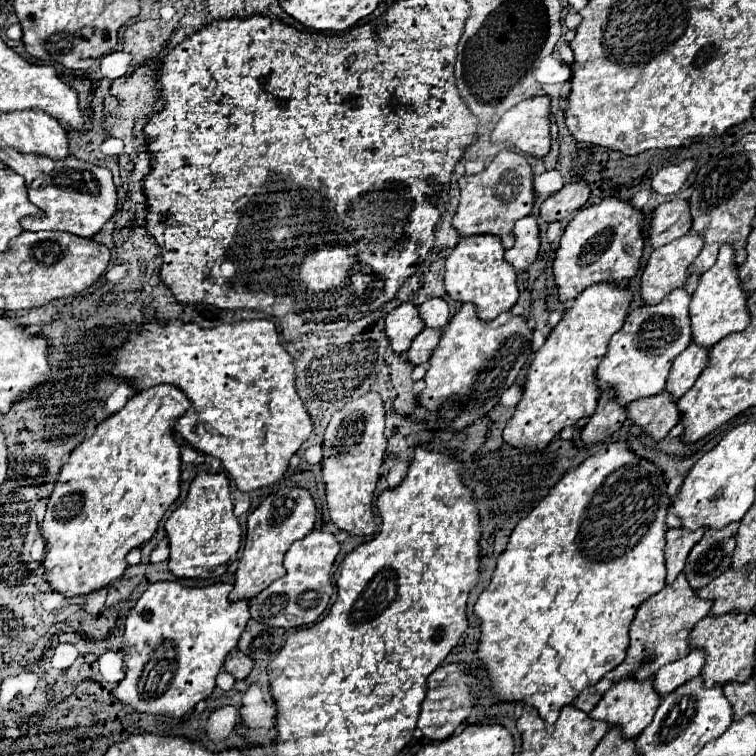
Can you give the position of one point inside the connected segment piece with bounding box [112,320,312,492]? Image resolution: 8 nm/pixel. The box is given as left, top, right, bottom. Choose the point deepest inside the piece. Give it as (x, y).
(245, 411)

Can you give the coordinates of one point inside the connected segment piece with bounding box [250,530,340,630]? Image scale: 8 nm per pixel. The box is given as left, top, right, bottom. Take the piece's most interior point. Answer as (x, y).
(298, 599)

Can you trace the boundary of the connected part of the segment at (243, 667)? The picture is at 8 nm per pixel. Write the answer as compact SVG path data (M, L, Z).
M238 652L236 656L228 656L226 658L224 670L230 672L236 680L244 680L250 674L250 670L252 670L252 660L246 654Z

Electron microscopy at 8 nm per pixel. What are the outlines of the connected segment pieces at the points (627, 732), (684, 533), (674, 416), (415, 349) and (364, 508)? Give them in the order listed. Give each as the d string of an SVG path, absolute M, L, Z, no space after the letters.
M626 678L616 682L606 696L596 704L596 708L590 712L590 718L594 720L602 720L608 722L610 726L618 726L622 730L624 738L636 738L642 734L642 730L652 722L652 716L656 712L656 708L660 706L660 696L654 692L652 688L652 680L646 682L636 682L634 678Z
M668 530L666 532L666 546L664 546L664 554L666 554L666 584L672 584L676 580L676 576L684 570L686 564L686 556L692 550L692 546L702 538L704 530L696 530L694 534L690 534L690 530Z
M664 390L658 396L630 402L628 418L652 440L664 440L666 434L680 422L680 412L672 396Z
M424 328L414 340L412 340L412 346L408 348L406 352L406 358L412 366L418 366L418 364L424 364L430 360L438 340L440 340L442 332L438 330L430 330L430 328Z
M368 392L338 410L324 432L322 478L326 484L326 504L330 520L352 536L370 536L376 532L372 500L380 478L386 452L384 406L376 392Z

